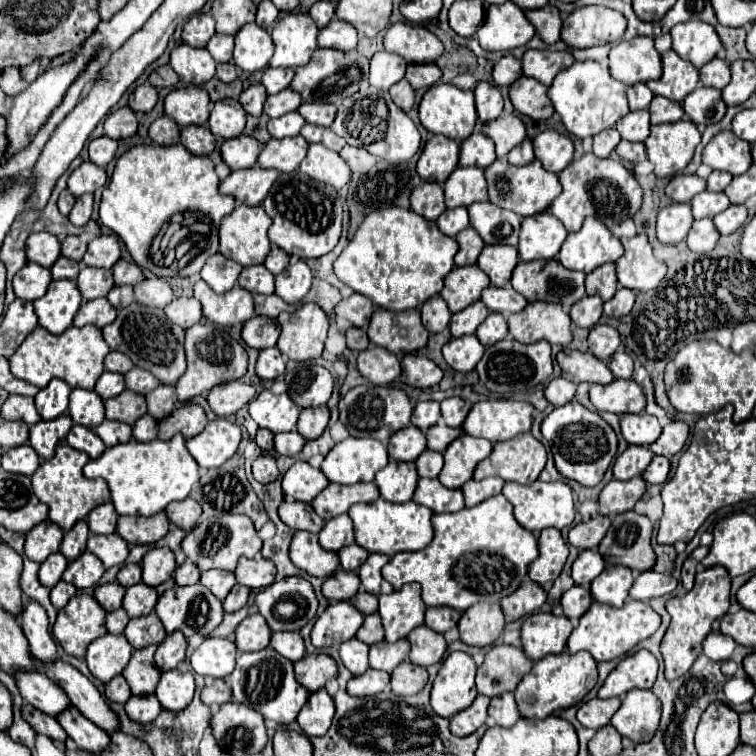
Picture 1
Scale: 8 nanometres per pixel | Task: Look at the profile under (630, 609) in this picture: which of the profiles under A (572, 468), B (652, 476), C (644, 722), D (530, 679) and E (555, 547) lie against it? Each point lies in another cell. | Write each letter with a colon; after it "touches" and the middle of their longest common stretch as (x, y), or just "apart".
A: apart
B: apart
C: apart
D: touches (585, 651)
E: apart

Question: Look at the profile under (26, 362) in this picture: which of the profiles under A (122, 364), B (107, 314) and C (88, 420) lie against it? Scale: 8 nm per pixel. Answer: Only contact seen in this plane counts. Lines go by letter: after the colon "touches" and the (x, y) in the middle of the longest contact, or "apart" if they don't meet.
A: touches (104, 359)
B: touches (86, 325)
C: touches (83, 388)

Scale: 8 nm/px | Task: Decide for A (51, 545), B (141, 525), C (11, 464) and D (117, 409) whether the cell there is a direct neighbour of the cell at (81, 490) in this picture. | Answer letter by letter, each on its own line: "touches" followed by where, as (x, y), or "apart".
A: touches (56, 524)
B: apart
C: touches (36, 469)
D: apart

